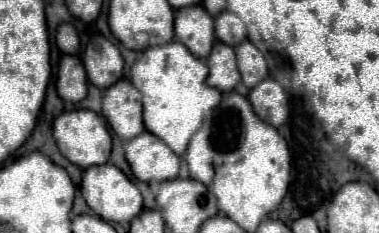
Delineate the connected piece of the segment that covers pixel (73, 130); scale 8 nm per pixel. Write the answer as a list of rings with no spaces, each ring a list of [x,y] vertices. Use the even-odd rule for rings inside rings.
[[[71,110],[63,112],[53,120],[53,136],[61,154],[79,168],[89,168],[95,164],[105,164],[111,154],[111,136],[105,122],[93,110]]]

